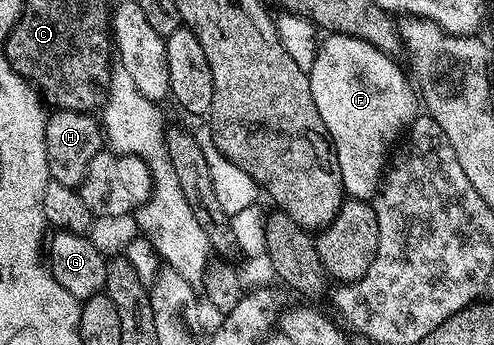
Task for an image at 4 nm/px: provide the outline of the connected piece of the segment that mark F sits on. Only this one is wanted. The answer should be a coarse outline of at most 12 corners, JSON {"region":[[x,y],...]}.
{"region":[[327,34],[308,70],[343,192],[378,194],[420,114],[380,49]]}

